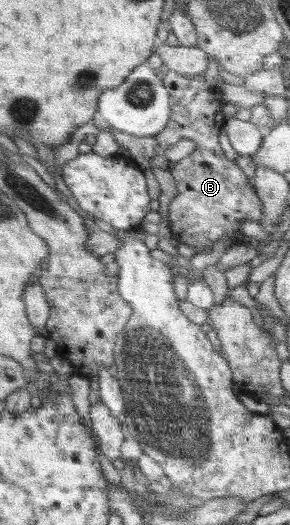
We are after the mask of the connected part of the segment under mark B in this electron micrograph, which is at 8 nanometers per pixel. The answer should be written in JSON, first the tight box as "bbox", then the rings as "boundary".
{"bbox":[154,70,265,255],"boundary":[[[169,70],[162,77],[171,92],[171,123],[154,139],[164,151],[182,138],[196,142],[196,149],[188,158],[172,167],[171,173],[180,192],[172,199],[168,209],[172,236],[179,243],[192,247],[194,255],[210,253],[214,243],[218,243],[222,237],[232,239],[234,245],[243,244],[241,240],[244,235],[240,233],[240,225],[246,221],[261,221],[265,213],[256,188],[250,185],[242,169],[224,156],[218,143],[218,134],[226,123],[226,117],[222,114],[222,93],[207,86],[204,73],[184,77]]]}

